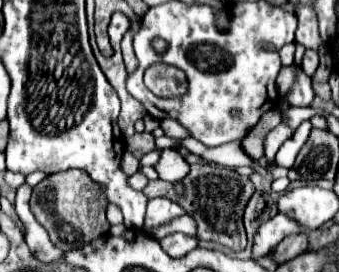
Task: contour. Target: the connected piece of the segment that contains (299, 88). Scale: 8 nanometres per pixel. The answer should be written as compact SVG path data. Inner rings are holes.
M303 69L297 71L295 83L291 85L291 89L283 95L283 99L291 105L291 107L309 107L313 101L315 93L311 89L311 77L307 77L303 73Z

